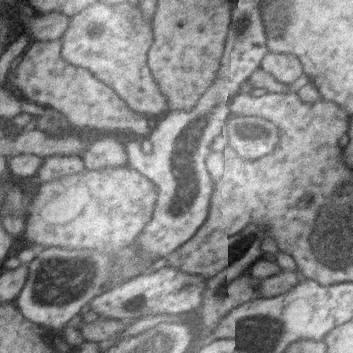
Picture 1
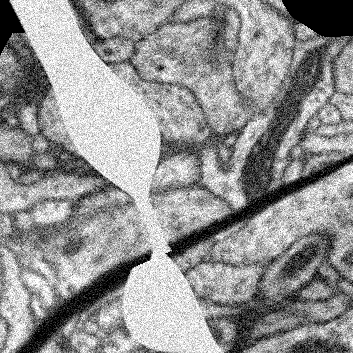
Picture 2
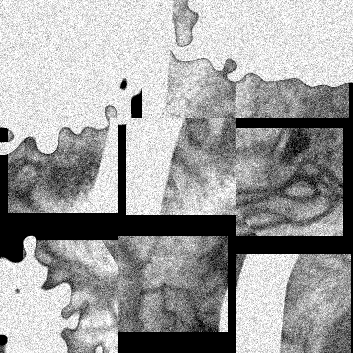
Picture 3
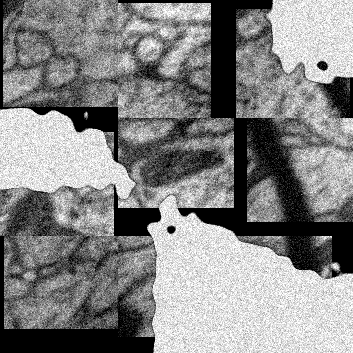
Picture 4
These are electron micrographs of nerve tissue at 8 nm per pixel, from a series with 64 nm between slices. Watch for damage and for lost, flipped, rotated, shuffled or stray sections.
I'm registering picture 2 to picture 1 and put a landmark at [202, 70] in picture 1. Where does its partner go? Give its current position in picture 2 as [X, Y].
[275, 84]

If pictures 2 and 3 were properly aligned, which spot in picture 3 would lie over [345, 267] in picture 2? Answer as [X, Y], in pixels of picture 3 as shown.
[325, 162]

